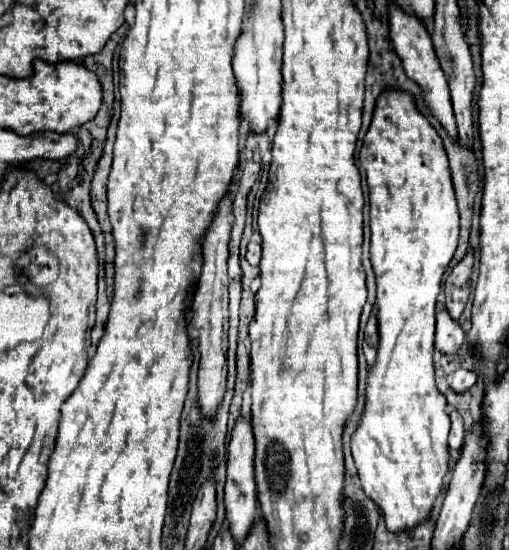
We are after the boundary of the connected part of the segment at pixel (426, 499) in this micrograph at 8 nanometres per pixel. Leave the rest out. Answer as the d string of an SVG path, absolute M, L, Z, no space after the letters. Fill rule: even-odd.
M383 90L379 94L371 126L363 138L359 162L365 168L369 186L371 264L377 278L377 314L375 310L371 312L365 328L363 354L367 358L367 366L375 366L369 370L365 412L357 432L351 438L351 450L365 494L381 508L387 530L401 534L413 530L415 524L421 524L431 516L449 472L449 416L445 412L445 396L437 390L433 380L433 334L441 276L457 248L459 210L441 136L417 110L415 98L411 98L405 90Z

